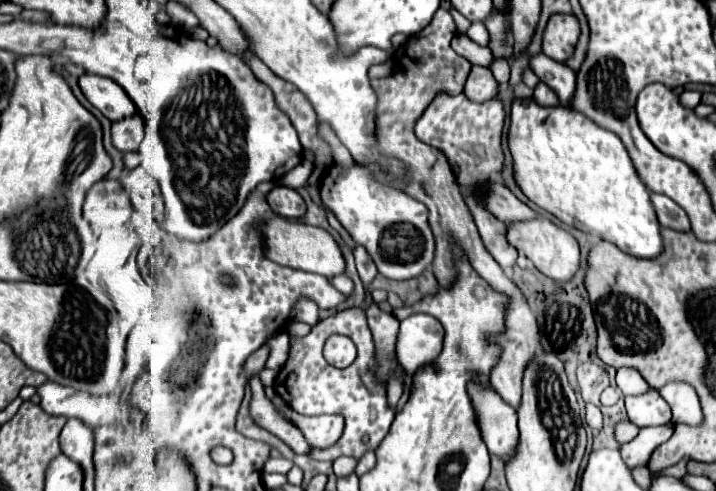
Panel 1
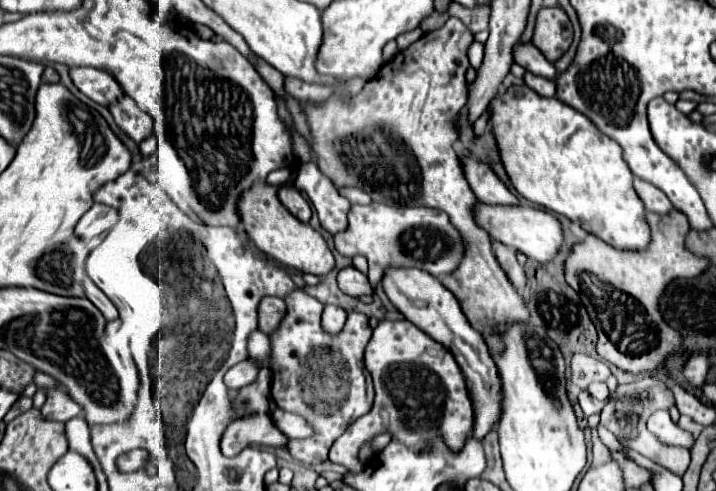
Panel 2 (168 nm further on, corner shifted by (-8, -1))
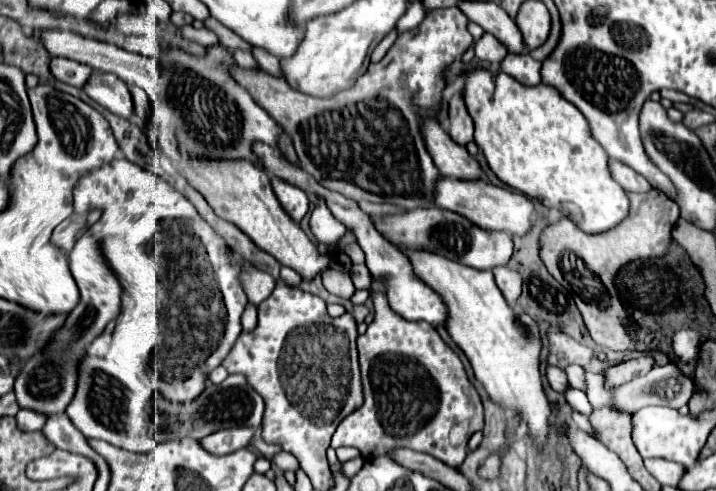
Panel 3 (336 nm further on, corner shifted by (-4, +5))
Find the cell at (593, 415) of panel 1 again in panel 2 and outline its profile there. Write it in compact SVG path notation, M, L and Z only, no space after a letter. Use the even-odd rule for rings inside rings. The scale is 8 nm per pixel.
M580 390L580 394L578 394L578 404L580 404L580 408L584 410L586 416L590 416L590 414L594 414L594 412L600 412L602 406L604 406L604 402L596 402L586 390Z

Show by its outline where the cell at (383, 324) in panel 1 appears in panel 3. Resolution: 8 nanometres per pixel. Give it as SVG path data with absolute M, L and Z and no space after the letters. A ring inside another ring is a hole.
M378 292L372 300L374 300L376 316L368 326L366 334L358 336L364 404L340 422L340 426L336 428L336 434L332 436L332 448L356 446L364 458L384 456L390 452L390 448L410 448L416 452L430 454L442 460L444 464L458 468L466 458L470 436L482 430L484 426L484 408L478 392L466 378L466 370L460 358L440 338L436 328L428 326L426 322L408 322L400 318L400 314L396 314L388 306L388 300L382 292ZM382 354L400 354L400 356L382 356ZM458 430L462 434L454 438Z

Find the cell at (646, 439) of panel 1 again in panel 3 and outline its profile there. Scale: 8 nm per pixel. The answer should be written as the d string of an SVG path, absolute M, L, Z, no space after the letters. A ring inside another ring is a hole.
M570 388L564 396L566 396L568 404L570 404L576 412L580 412L580 414L584 414L584 416L590 416L590 414L592 414L592 406L590 406L590 402L588 402L588 398L586 398L584 392L580 392L580 390L576 390L576 388Z

